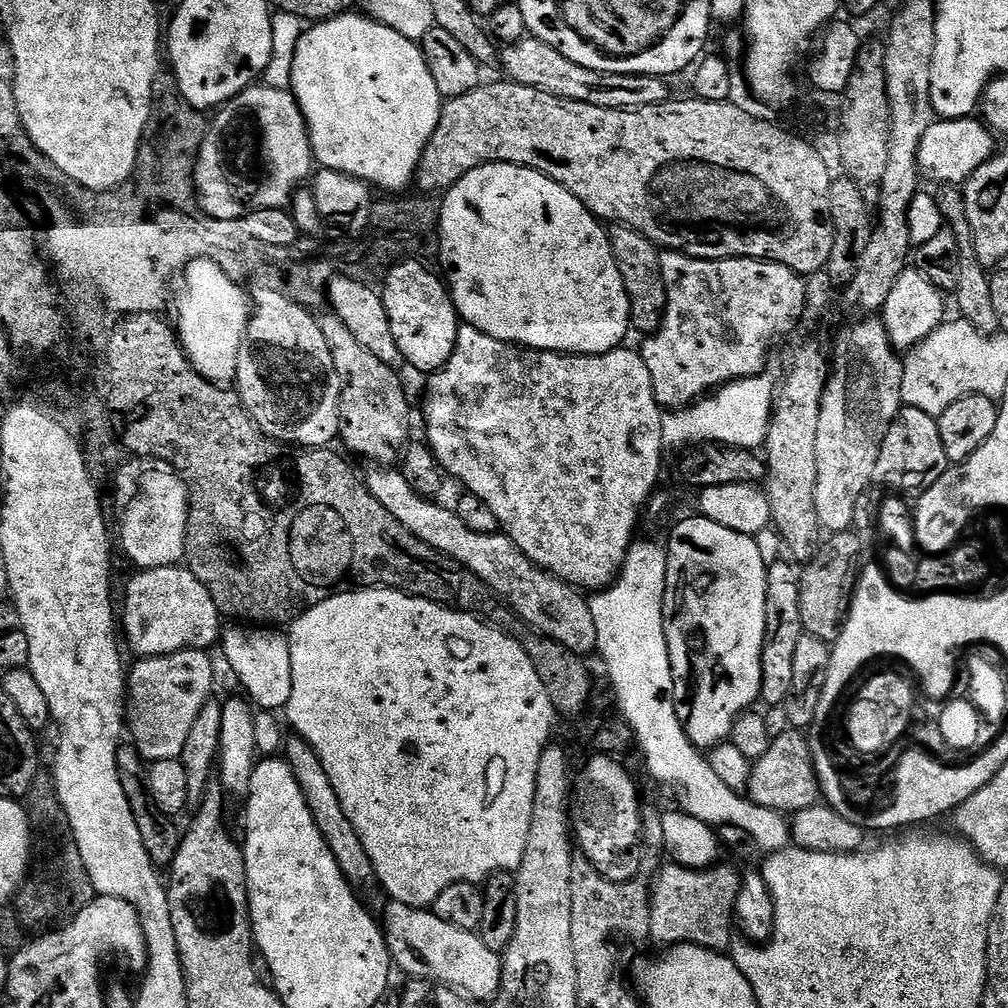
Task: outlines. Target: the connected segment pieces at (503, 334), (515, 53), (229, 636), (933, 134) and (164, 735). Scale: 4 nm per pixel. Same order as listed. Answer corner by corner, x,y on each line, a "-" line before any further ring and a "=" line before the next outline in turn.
483,164
481,168
470,170
470,174
466,174
453,188
449,188
440,204
438,260
444,263
443,275
452,293
457,317
463,323
482,330
482,334
490,334
490,338
498,338
507,344
519,344
521,348
536,348
539,352
567,352
570,356
601,356
621,347
627,341
624,339
630,333
632,323
630,302
626,286
622,286
622,274
618,274
618,266
614,262
605,225
593,216
589,208
582,206
582,202
578,202
578,198
574,198
570,190
558,186
558,182
533,168
523,168
517,164
=
525,38
516,44
507,45
499,53
498,60
501,65
504,63
504,72
508,75
505,77
511,83
537,88
558,98
586,102
590,106
641,108
663,104
670,96
667,79
659,76
627,76
586,70
586,66
578,66
578,62
570,62
570,58
562,58
558,50
546,46
546,42
535,38
=
236,626
225,629
220,647
242,684
249,701
261,711
278,712
287,707
293,689
293,670
290,665
290,648
287,637
272,628
262,626
=
969,118
966,120
942,120
937,119
922,134
922,140
918,146
918,166
925,177
937,180
940,186
963,186
968,179
984,165
997,151
997,137
979,119
=
183,648
180,652
166,654
165,656
149,656
135,661
136,665
131,665
130,671
126,676
126,728
130,733
132,731
131,743
140,751
145,761
153,760
179,760
182,754
182,746
186,746
186,738
190,738
190,730
194,727
194,722
198,719
198,714
204,704
209,703
212,692
212,660
208,657
207,651
198,648

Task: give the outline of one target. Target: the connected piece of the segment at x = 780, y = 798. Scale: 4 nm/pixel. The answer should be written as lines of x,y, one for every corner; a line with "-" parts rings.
789,728
781,735
773,737
766,754
753,761
746,794
756,805
785,814
808,809
819,801
819,777
813,766
812,751
807,737
799,729

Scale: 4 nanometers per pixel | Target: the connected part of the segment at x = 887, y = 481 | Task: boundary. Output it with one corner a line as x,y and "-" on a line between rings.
904,406
882,442
872,478
877,485
880,483
884,488
893,488
891,491
896,494
920,494
925,488
938,482
938,478
942,478
949,467
946,450
942,450
942,434
937,417

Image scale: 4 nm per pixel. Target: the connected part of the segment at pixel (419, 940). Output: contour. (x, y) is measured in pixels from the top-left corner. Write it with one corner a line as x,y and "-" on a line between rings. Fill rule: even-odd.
389,899
384,908
384,941
392,955
393,965
405,972
405,977
419,978
459,990
465,997
477,1002
487,1002
500,990
502,966
501,953
490,950
476,932
458,930
450,922
442,922
438,914
428,908
406,906

